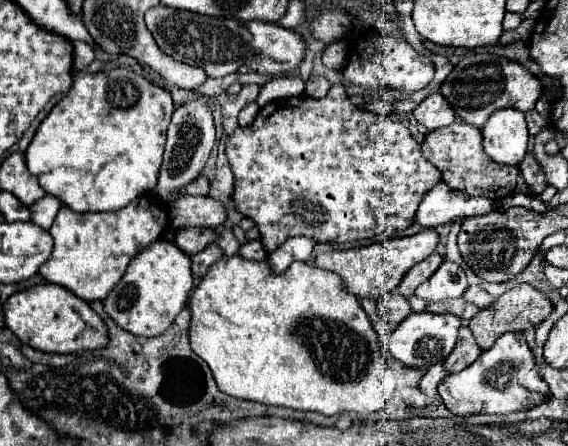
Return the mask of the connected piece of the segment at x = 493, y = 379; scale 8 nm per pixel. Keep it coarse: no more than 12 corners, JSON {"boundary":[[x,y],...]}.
{"boundary":[[521,332],[503,334],[439,384],[457,416],[547,400]]}

